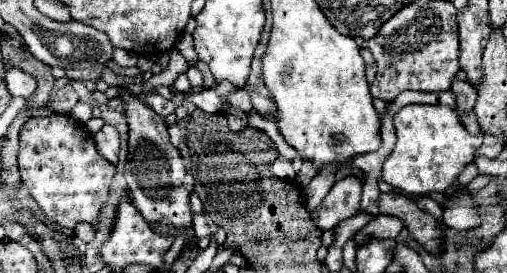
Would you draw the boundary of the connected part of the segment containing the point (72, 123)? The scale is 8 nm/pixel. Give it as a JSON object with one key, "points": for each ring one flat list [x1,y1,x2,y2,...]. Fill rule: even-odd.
{"points":[[64,113,30,117,20,131,18,169,30,195,50,223,72,231,78,223,98,225,100,209,108,203,114,167,96,151,84,123]]}

